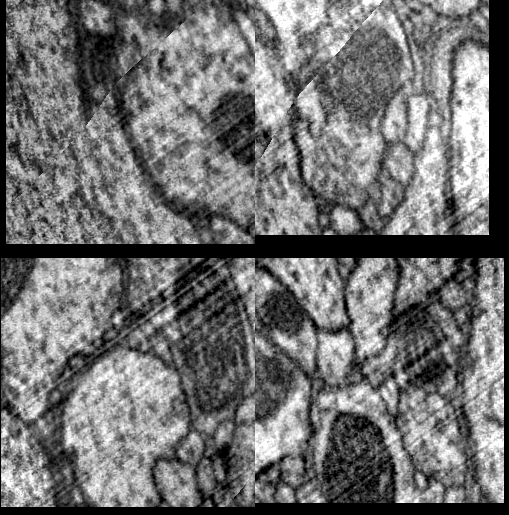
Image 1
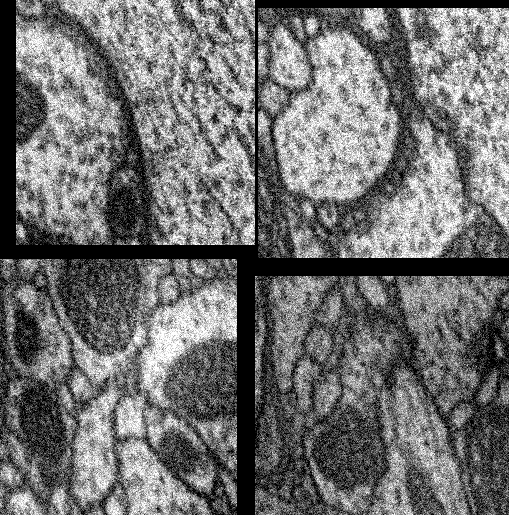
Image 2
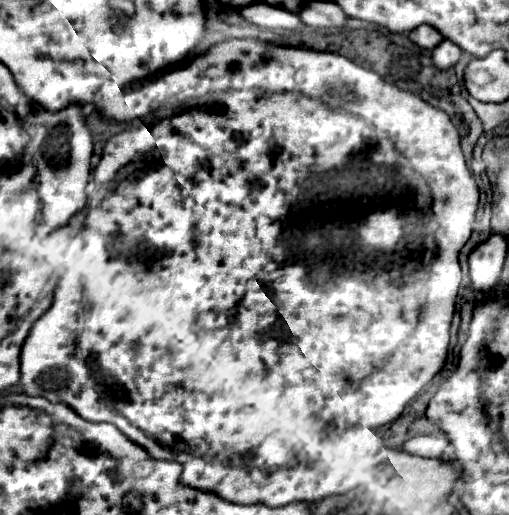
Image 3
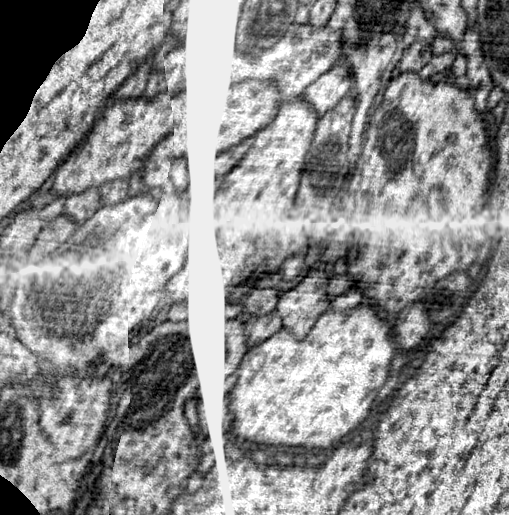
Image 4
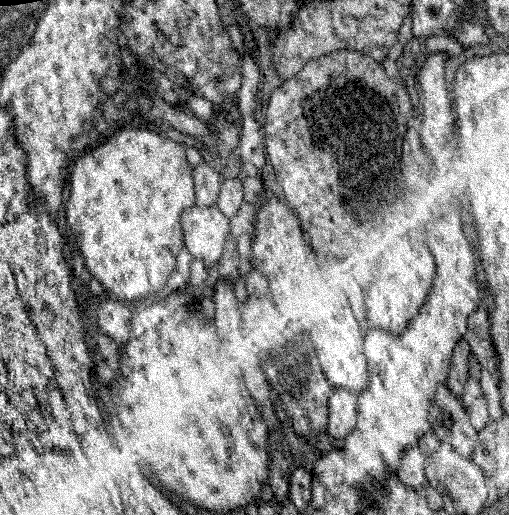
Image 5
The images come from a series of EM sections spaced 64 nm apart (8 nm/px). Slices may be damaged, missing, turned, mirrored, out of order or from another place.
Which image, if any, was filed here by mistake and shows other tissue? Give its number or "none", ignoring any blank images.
3

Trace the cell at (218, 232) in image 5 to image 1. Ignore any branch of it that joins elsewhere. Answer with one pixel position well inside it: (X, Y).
(177, 481)

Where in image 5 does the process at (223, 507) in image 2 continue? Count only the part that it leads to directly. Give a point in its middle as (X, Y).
(257, 286)

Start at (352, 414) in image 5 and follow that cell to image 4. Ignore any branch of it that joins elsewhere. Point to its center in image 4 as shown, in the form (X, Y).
(325, 92)

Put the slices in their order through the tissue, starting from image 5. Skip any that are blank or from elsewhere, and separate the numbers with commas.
5, 4, 1, 2

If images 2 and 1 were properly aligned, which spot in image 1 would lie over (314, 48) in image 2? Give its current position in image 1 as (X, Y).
(148, 501)

